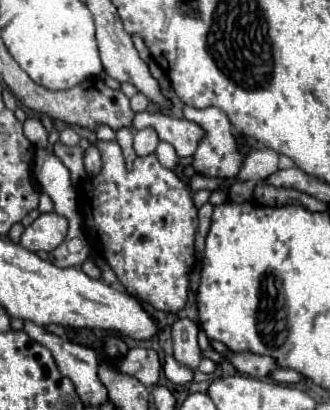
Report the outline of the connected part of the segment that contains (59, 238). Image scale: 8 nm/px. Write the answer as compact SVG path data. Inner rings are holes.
M56 212L40 214L22 234L20 246L26 246L26 250L44 250L50 252L56 246L60 246L66 238L68 220Z

